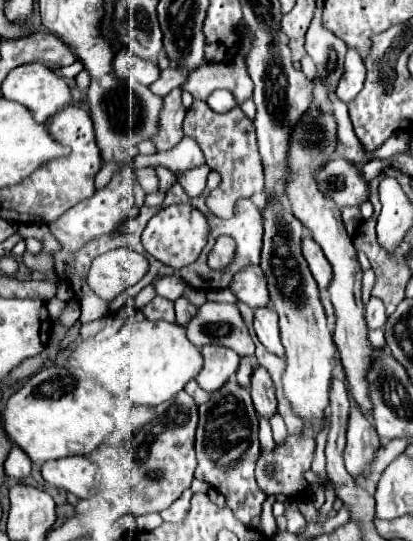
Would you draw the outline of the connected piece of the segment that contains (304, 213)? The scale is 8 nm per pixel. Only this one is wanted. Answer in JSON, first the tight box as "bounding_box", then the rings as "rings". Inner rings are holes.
{"bounding_box":[289,107,373,413],"rings":[[[309,107],[305,119],[297,125],[295,141],[293,141],[293,183],[289,185],[289,203],[293,215],[311,231],[313,239],[321,245],[327,261],[333,269],[333,279],[327,287],[331,295],[331,303],[335,307],[337,325],[335,325],[335,345],[339,349],[339,357],[343,369],[347,373],[349,393],[355,403],[369,413],[369,395],[365,383],[365,371],[369,369],[369,359],[373,357],[373,347],[367,343],[367,331],[363,321],[363,301],[361,301],[361,267],[357,261],[357,251],[351,243],[351,237],[341,221],[341,211],[331,199],[325,199],[321,191],[317,191],[317,183],[313,183],[313,171],[321,167],[333,153],[337,151],[337,135],[335,135],[335,119],[331,113],[323,113],[317,107]]]}

